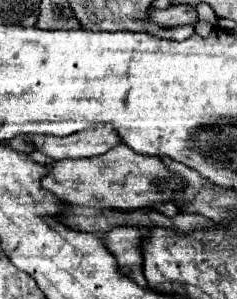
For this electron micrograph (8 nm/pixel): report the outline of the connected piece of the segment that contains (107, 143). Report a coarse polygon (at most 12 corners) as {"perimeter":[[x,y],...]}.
{"perimeter":[[109,124],[65,138],[31,136],[37,150],[63,158],[93,158],[121,144]]}

